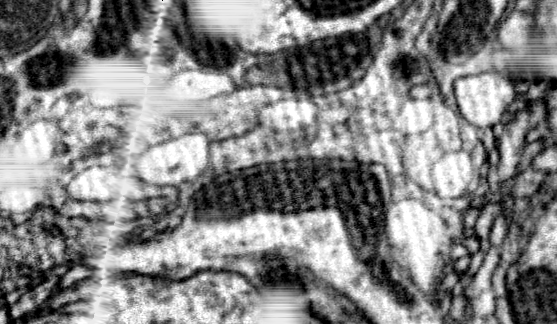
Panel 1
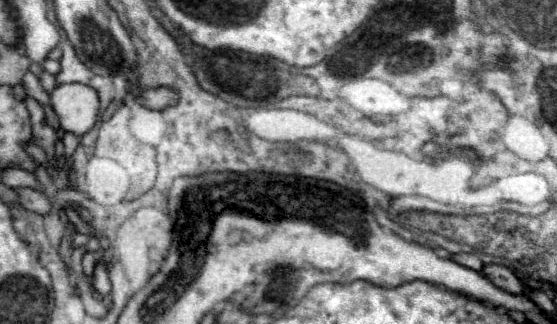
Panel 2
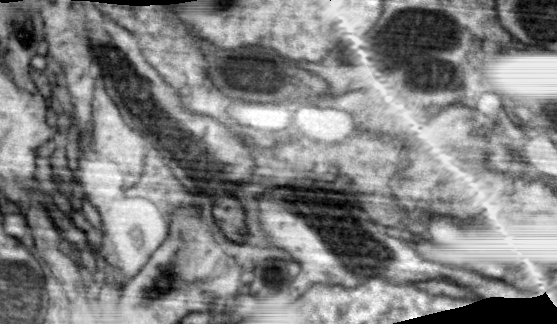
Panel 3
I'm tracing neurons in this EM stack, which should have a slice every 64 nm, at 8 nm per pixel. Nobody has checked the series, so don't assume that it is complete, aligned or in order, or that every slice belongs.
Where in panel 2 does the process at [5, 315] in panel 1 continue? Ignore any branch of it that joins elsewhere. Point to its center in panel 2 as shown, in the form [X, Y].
[537, 297]

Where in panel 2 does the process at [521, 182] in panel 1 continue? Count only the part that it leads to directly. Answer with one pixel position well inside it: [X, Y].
[34, 202]

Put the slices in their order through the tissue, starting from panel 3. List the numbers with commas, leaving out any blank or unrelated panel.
3, 2, 1

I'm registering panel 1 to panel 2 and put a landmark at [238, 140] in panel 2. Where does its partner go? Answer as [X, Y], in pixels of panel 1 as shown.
[320, 131]

